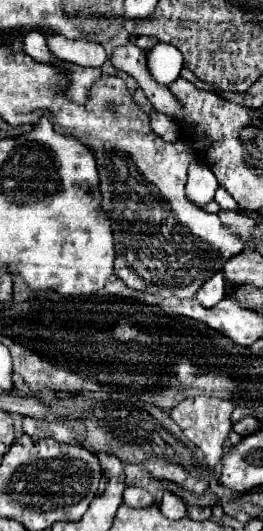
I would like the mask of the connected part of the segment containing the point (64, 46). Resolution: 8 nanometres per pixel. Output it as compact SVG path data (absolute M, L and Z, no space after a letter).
M46 34L48 46L54 56L60 60L68 60L80 66L102 66L106 62L106 52L100 44L88 42L88 40L66 40L58 34Z

